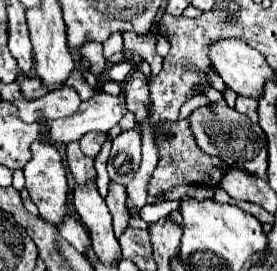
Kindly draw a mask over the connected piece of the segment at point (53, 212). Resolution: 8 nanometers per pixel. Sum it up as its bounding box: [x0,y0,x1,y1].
[24,143,68,225]

